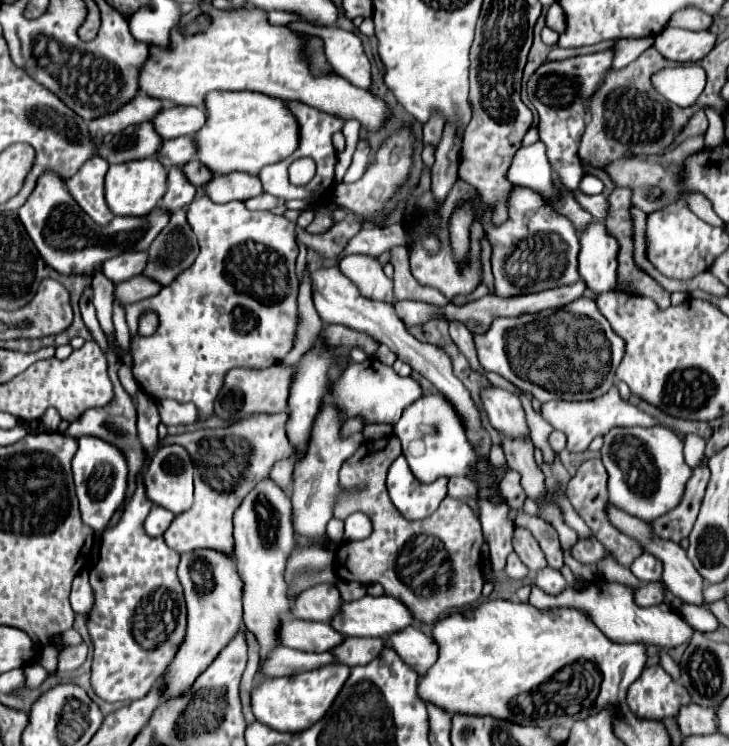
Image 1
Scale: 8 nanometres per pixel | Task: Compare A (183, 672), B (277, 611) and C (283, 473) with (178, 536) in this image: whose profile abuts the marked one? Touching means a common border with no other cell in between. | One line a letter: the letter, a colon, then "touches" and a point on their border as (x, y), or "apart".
A: touches (207, 548)
B: touches (237, 507)
C: touches (277, 461)

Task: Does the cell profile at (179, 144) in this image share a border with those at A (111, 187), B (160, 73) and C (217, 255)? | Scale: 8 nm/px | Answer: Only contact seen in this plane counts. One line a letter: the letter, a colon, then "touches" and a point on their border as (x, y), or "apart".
A: touches (160, 161)
B: apart
C: apart

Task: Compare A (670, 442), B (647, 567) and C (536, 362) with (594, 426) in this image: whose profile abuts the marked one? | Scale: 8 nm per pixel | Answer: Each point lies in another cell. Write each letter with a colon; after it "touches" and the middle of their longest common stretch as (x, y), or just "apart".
A: touches (629, 426)
B: apart
C: touches (587, 399)

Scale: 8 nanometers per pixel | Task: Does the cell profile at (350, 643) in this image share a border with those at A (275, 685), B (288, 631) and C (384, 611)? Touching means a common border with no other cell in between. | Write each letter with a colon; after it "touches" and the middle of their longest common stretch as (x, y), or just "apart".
A: touches (343, 663)
B: touches (336, 644)
C: touches (365, 636)

